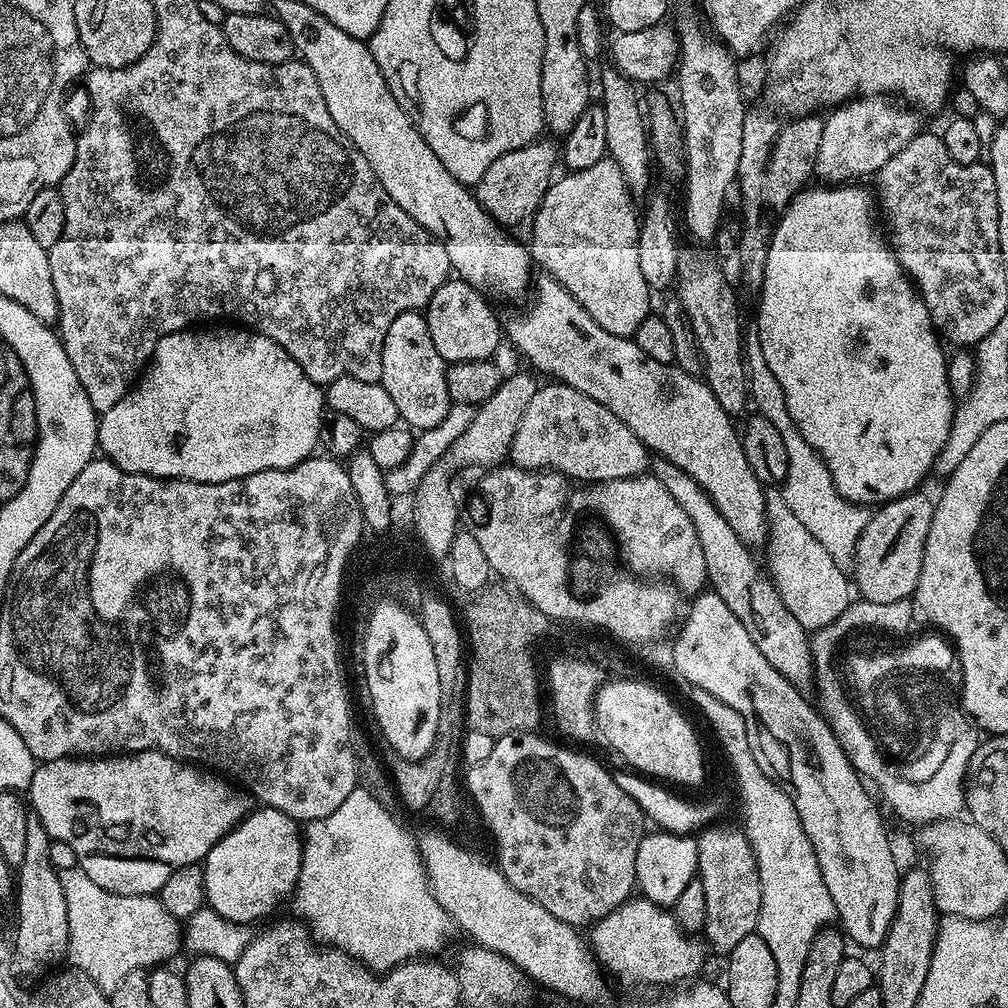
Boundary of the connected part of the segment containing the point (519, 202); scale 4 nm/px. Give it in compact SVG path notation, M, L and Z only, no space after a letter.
M537 138L524 148L510 150L502 154L502 158L494 158L490 162L490 170L482 174L482 178L476 185L474 191L476 201L490 213L497 225L520 224L531 221L540 209L542 198L546 194L548 185L554 179L556 164L558 168L558 148L551 144L551 139Z

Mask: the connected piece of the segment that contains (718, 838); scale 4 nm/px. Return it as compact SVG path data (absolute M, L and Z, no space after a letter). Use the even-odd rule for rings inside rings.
M708 826L695 837L698 846L698 879L706 894L706 922L702 929L705 941L716 952L727 954L742 942L742 938L756 931L758 914L762 906L762 886L758 866L748 837L739 827L716 828Z

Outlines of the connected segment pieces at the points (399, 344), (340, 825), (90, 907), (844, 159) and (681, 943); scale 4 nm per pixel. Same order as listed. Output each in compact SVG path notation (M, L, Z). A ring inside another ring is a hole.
M407 312L398 314L394 322L390 322L390 330L386 330L386 342L382 350L382 378L380 383L390 394L394 406L398 406L401 421L413 430L436 428L442 418L446 418L453 407L451 398L446 390L446 374L448 373L446 361L438 350L434 350L434 342L430 338L430 326L426 326L420 312Z
M356 787L326 818L311 821L303 829L304 853L296 890L290 905L321 945L340 949L377 974L417 958L432 958L454 933L454 925L432 892L417 841L366 789Z
M77 866L71 868L70 870L59 870L59 875L61 878L62 891L66 898L66 913L69 915L69 944L66 955L67 963L72 964L71 967L77 972L86 974L95 982L99 988L109 994L118 988L122 980L126 978L131 971L138 971L140 969L148 970L153 966L163 965L165 962L172 962L176 956L176 951L181 951L182 948L182 928L181 925L175 920L170 913L166 910L166 906L162 906L162 902L155 895L151 896L123 896L122 894L114 894L110 890L102 890L102 886L98 886L98 882L94 882L91 878L84 873L83 868Z
M861 94L837 107L823 121L822 140L818 145L815 175L821 176L824 182L852 182L856 176L868 176L879 172L906 142L910 142L921 131L920 120L908 108L900 104L891 104L889 97L884 94Z
M630 898L606 914L606 918L591 925L590 932L592 954L601 969L609 977L617 976L632 984L676 986L689 978L699 977L696 975L704 964L705 945L695 935L685 931L667 907L643 898Z

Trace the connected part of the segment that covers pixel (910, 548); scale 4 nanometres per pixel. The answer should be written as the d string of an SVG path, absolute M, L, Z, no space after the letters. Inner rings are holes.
M924 490L907 492L897 500L887 501L875 509L868 517L868 524L856 543L854 569L854 588L863 599L870 602L898 602L915 597L918 586L918 574L922 574L922 554L926 550L926 534L930 532L930 522L936 509L933 497L928 497Z

